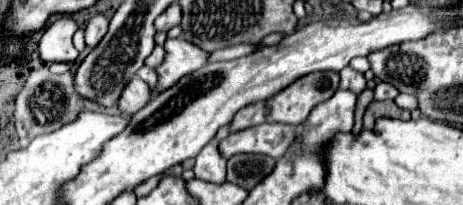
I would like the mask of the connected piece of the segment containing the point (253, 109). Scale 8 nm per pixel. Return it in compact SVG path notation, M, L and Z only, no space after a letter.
M266 101L250 103L246 109L240 109L232 119L232 131L240 131L252 125L260 125L266 121Z

